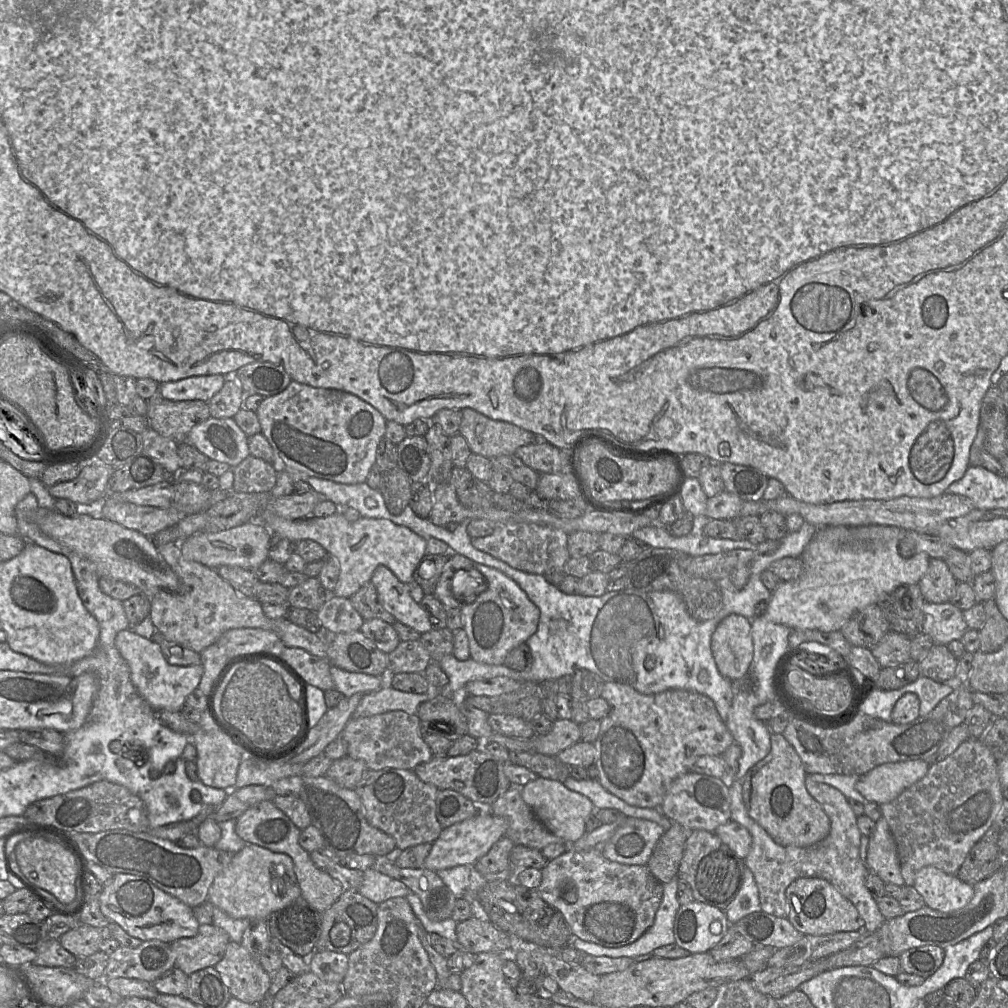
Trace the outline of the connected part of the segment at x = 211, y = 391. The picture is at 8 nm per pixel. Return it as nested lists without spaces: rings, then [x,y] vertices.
[[[222,374],[191,376],[161,383],[158,395],[171,401],[201,400],[208,402],[223,387],[227,377]]]

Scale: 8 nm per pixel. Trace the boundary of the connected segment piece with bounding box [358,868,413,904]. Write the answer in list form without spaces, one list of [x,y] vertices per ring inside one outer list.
[[[374,868],[363,871],[363,880],[358,892],[379,904],[394,897],[405,897],[413,893],[405,884],[380,873]]]

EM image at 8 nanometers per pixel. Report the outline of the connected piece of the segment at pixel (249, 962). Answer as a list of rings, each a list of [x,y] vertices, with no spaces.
[[[229,941],[223,958],[214,965],[214,968],[225,979],[234,998],[246,1003],[259,1004],[267,996],[270,987],[270,974],[240,943]]]

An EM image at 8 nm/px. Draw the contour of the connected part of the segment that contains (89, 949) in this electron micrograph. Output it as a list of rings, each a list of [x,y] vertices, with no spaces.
[[[79,925],[62,934],[58,941],[60,945],[76,958],[90,956],[99,951],[99,944],[106,931],[89,925]]]

